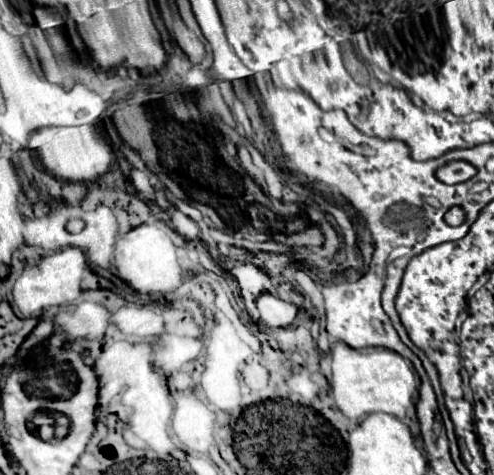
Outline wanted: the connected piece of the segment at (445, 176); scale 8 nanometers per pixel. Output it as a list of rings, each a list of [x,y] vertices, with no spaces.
[[[451,161],[445,163],[443,167],[437,169],[437,179],[447,183],[447,185],[455,185],[455,183],[463,183],[467,179],[471,179],[477,173],[477,169],[465,161]]]

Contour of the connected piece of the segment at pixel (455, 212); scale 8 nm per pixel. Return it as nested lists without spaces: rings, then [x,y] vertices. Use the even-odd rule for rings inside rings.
[[[451,207],[447,213],[445,213],[445,223],[447,225],[461,225],[463,219],[465,219],[465,211],[461,207]]]

